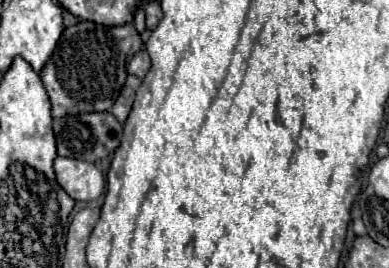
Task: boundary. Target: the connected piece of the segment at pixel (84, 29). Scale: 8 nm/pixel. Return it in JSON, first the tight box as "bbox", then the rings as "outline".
{"bbox":[39,22,143,118],"outline":[[[77,22],[75,26],[65,28],[57,48],[39,72],[43,86],[51,98],[53,118],[111,110],[127,78],[127,62],[141,48],[143,42],[133,24],[107,28],[93,22]]]}

